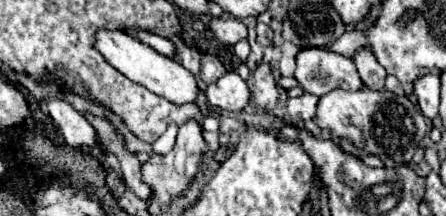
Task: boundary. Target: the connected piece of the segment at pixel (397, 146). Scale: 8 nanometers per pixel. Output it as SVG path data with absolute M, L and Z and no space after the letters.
M362 87L354 93L344 89L334 89L320 97L316 123L322 129L328 129L332 137L346 139L354 147L364 149L380 157L382 161L392 161L396 165L412 165L414 151L422 137L426 135L426 119L408 97L394 95L392 91L376 91Z

